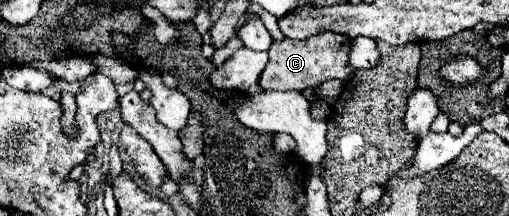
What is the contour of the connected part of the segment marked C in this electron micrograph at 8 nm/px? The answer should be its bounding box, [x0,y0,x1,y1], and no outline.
[260,31,356,91]

